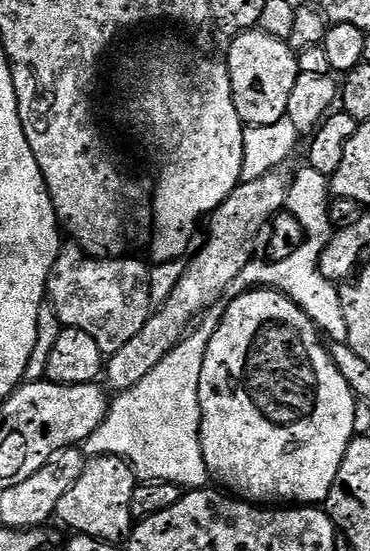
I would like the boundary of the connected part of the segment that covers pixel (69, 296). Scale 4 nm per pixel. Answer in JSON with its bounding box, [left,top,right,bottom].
[47,244,155,356]

